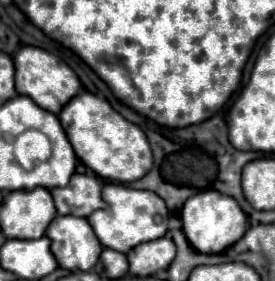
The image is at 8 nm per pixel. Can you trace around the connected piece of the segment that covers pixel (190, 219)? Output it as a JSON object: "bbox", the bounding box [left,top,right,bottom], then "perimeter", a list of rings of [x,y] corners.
{"bbox":[180,189,248,255],"perimeter":[[[206,189],[204,193],[196,193],[196,197],[190,197],[184,203],[180,217],[182,217],[184,235],[188,237],[190,245],[206,255],[222,253],[224,249],[232,247],[246,233],[248,227],[248,217],[240,209],[240,205],[232,197],[224,193],[216,193],[214,189]]]}

